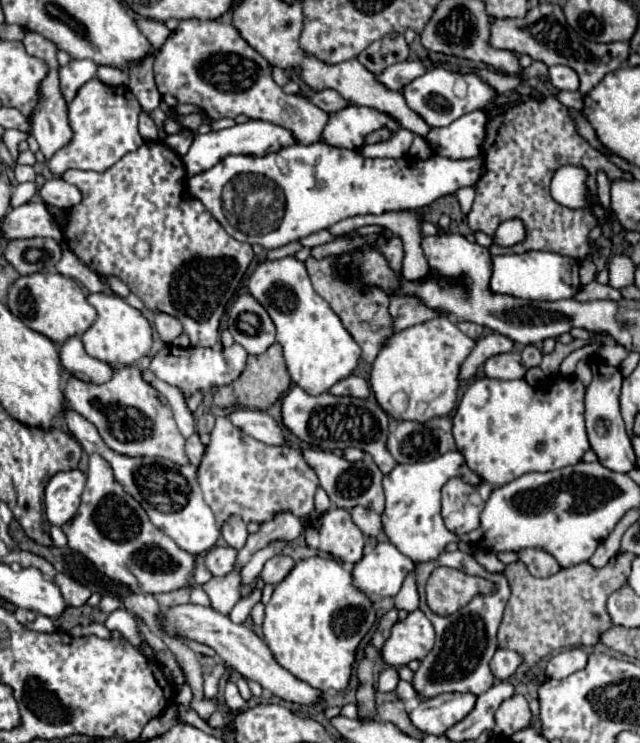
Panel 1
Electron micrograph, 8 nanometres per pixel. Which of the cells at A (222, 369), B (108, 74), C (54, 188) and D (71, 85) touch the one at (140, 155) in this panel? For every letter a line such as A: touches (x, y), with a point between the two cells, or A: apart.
A: touches (202, 347)
B: apart
C: touches (77, 188)
D: apart

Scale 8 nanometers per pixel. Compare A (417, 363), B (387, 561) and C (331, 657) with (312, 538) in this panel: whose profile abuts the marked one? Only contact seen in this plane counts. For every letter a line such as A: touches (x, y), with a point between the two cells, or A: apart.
A: apart
B: touches (360, 558)
C: touches (337, 559)

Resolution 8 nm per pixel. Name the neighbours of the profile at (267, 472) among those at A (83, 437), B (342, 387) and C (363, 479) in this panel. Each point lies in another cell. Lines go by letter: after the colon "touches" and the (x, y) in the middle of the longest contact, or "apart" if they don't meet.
A: touches (204, 500)
B: apart
C: touches (310, 467)

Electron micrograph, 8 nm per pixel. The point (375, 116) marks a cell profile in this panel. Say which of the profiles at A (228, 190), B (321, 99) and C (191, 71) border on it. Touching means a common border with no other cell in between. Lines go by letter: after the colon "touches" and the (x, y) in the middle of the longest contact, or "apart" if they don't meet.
A: touches (338, 147)
B: touches (339, 109)
C: touches (322, 127)

